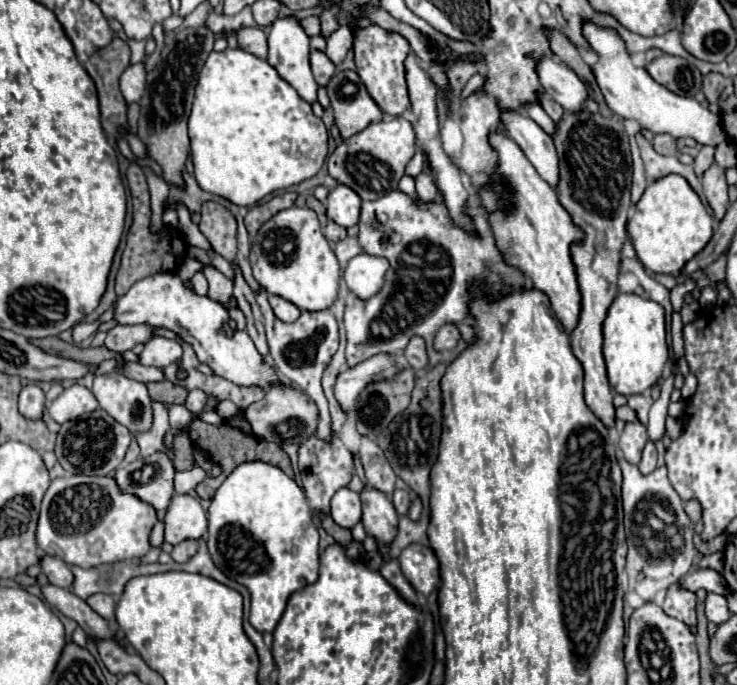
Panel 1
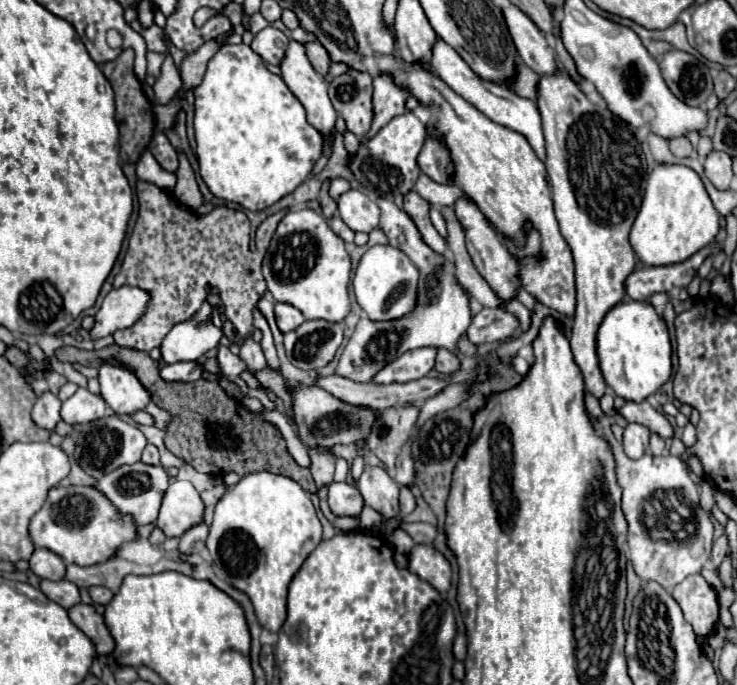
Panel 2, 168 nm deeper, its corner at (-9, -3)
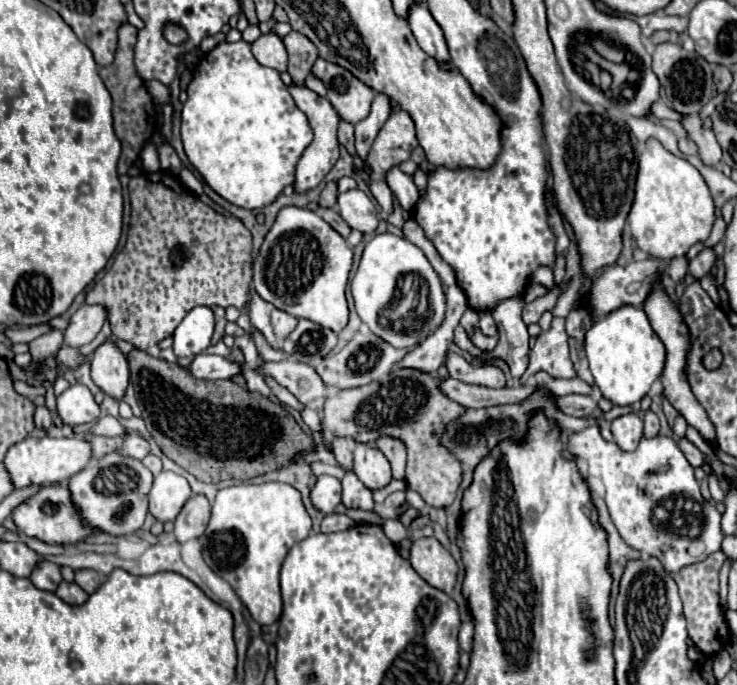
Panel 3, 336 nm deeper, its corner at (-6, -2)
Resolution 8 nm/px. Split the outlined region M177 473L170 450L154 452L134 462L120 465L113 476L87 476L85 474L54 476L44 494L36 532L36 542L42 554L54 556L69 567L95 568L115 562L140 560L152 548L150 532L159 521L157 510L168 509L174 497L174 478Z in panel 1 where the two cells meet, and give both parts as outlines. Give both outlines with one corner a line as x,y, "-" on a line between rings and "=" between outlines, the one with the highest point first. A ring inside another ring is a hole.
170,450
154,452
120,465
113,477
124,493
134,494
157,510
168,509
174,497
177,473
=
61,475
51,479
41,503
36,542
42,554
84,569
140,560
148,554
150,532
159,521
154,506
124,493
113,476

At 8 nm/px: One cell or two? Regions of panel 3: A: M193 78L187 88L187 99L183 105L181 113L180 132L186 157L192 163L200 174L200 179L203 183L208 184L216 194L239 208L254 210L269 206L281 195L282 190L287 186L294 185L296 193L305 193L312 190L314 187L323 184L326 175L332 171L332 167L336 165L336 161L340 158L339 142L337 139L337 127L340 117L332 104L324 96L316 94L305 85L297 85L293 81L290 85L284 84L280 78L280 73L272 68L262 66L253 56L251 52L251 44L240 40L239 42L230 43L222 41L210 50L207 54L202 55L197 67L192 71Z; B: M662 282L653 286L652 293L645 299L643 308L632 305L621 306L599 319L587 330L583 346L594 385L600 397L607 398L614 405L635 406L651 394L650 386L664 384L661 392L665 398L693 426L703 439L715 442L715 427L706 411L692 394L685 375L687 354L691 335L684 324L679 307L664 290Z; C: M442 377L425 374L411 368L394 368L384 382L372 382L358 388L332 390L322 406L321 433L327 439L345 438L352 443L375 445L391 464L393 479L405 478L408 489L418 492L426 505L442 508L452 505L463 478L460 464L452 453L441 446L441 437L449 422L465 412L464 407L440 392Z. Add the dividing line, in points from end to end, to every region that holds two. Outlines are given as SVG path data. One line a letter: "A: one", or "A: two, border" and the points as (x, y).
A: two, border (287, 85), (295, 105), (306, 116), (312, 132), (311, 141), (296, 164), (294, 184)
B: two, border (643, 308), (651, 328), (665, 349), (664, 366), (659, 381)
C: two, border (373, 444), (381, 435), (392, 435), (403, 442), (407, 463), (405, 477)

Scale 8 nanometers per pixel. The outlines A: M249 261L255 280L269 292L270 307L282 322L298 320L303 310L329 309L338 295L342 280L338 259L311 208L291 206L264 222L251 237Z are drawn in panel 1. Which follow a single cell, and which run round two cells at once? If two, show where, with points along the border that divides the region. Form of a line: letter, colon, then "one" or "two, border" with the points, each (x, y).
A: two, border (268, 293), (275, 293), (291, 301), (301, 310)

